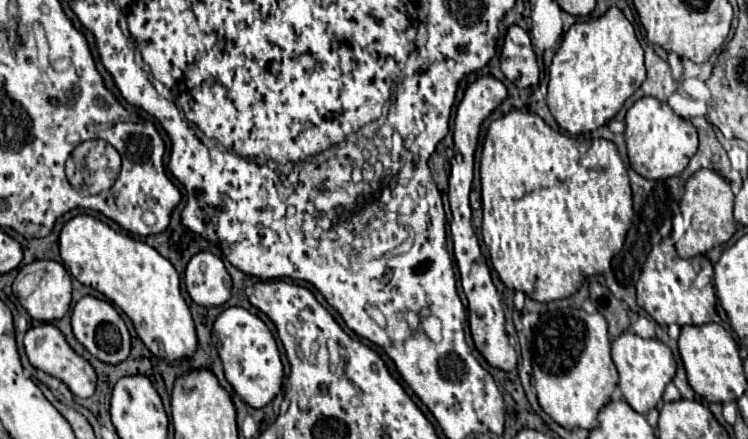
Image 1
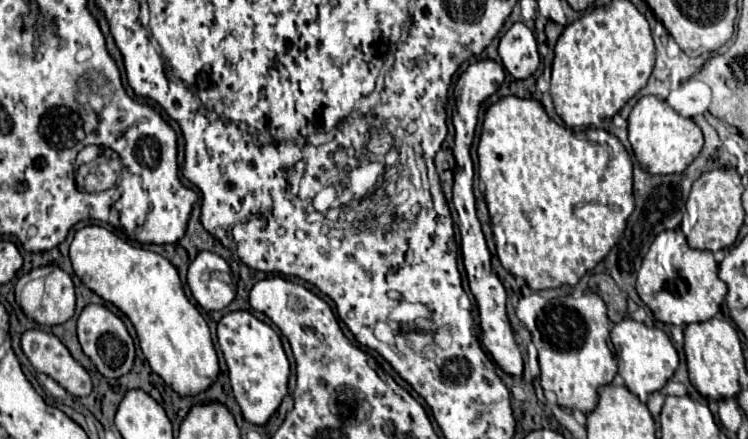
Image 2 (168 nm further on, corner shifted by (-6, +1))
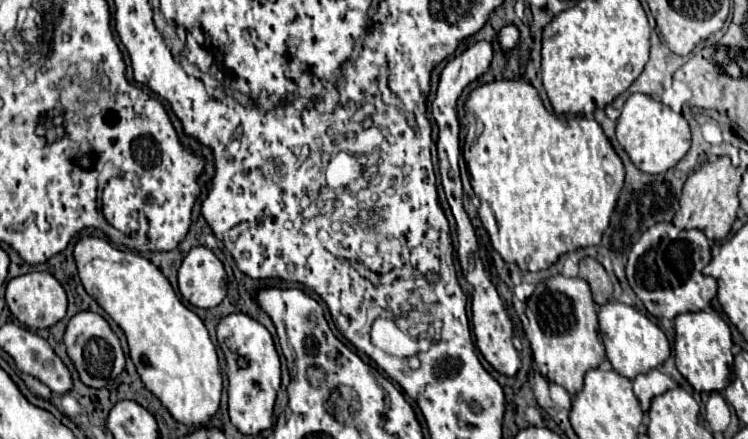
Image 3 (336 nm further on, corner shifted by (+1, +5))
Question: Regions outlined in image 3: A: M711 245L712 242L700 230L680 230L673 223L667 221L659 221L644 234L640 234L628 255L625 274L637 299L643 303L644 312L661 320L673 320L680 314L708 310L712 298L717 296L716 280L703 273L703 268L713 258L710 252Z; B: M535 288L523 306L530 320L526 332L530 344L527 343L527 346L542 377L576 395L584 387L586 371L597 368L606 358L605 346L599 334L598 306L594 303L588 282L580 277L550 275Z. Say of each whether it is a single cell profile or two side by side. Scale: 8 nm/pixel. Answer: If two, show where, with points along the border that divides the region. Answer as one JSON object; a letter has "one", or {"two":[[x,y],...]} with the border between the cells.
{"A":"one","B":"one"}

